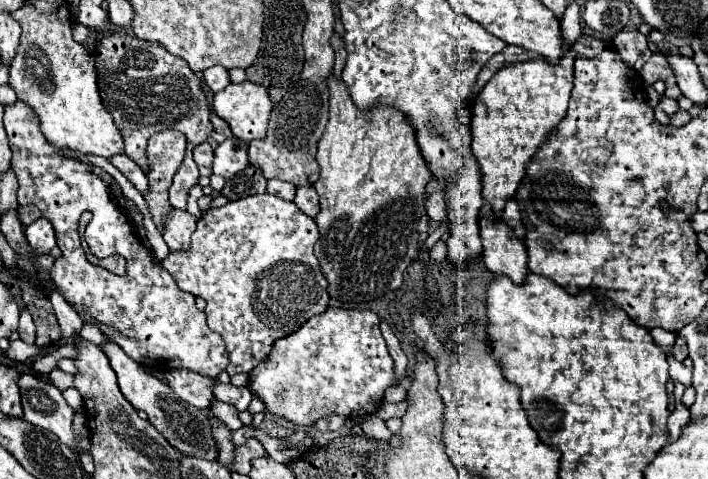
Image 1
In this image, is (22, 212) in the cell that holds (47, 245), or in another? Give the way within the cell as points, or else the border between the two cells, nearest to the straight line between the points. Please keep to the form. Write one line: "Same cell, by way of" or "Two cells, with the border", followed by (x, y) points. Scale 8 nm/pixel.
Two cells, with the border (24, 228), (27, 228), (29, 225), (31, 225), (31, 223), (33, 223), (33, 221), (36, 221), (39, 217), (42, 216)

